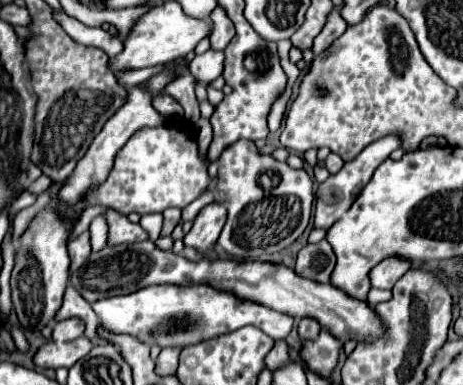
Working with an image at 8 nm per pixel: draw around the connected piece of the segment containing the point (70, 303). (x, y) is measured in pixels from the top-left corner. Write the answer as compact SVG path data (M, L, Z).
M71 285L67 287L65 291L65 299L63 299L63 305L55 317L55 321L61 321L61 319L69 319L69 317L79 317L87 323L87 337L93 337L95 329L97 329L97 321L99 317L95 315L95 311L91 309L91 305L77 293L77 289L73 289Z

